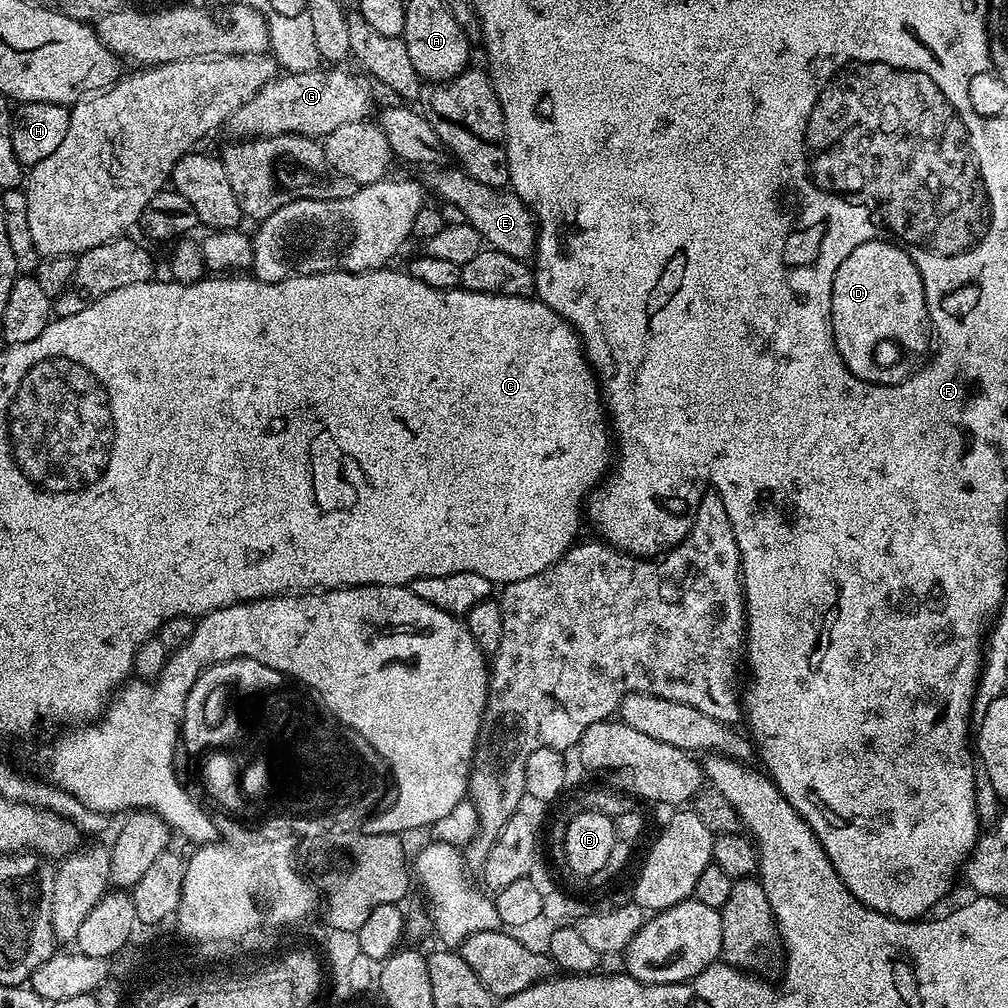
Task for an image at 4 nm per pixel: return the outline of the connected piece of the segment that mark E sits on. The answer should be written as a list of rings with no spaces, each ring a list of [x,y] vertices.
[[[436,166],[426,179],[429,193],[440,196],[441,201],[453,203],[461,209],[467,224],[480,232],[480,239],[489,248],[496,248],[502,254],[510,254],[519,260],[528,260],[536,250],[536,218],[527,206],[511,190],[486,186],[470,178],[463,168]]]

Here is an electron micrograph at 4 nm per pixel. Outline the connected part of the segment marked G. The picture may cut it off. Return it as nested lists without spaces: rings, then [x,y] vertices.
[[[336,66],[332,72],[317,70],[308,73],[280,74],[271,80],[250,102],[246,102],[232,115],[230,128],[237,132],[240,138],[255,138],[258,136],[281,136],[294,134],[301,138],[323,138],[338,130],[338,126],[346,126],[346,122],[363,120],[369,115],[368,107],[373,107],[374,101],[369,92],[369,85],[358,77],[343,72],[343,67]]]

